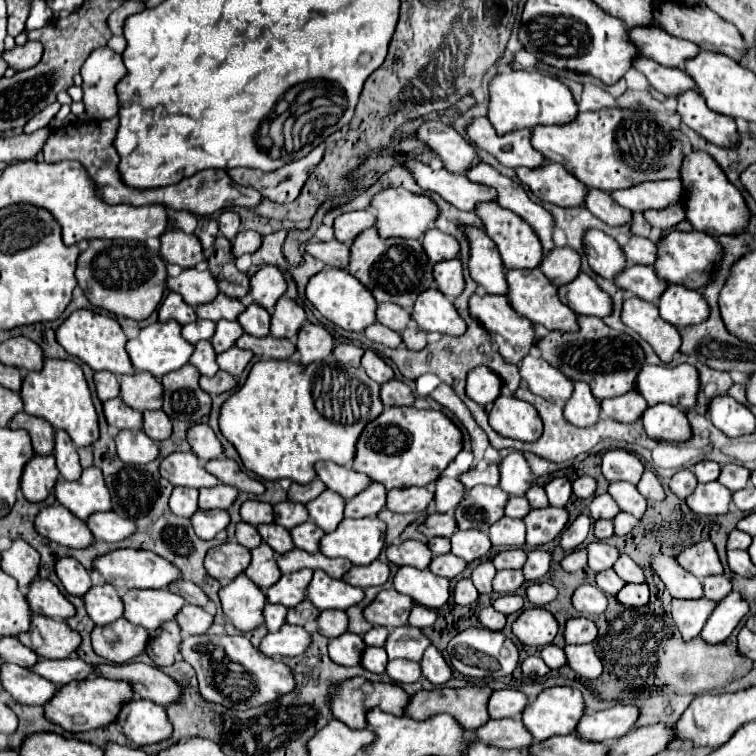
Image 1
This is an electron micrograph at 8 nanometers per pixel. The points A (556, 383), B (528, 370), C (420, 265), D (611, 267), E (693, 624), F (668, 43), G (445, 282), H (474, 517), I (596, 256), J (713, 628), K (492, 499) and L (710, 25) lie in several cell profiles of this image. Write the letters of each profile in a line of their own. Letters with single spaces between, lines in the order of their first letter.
A B
C
D I
E
F
G
H K
J
L

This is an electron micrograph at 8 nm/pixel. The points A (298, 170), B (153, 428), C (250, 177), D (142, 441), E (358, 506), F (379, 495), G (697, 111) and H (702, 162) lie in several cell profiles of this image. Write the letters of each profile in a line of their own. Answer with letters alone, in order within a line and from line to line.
A C
B
D
E F
G
H

